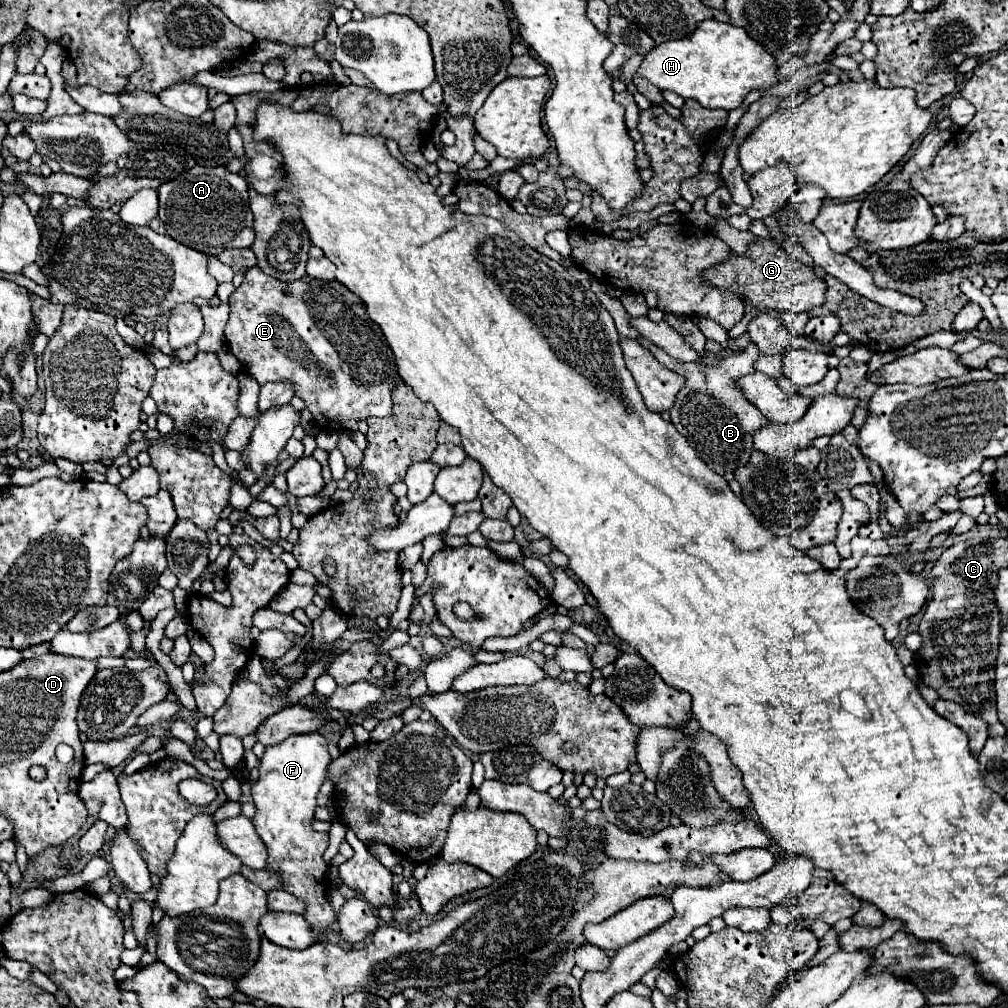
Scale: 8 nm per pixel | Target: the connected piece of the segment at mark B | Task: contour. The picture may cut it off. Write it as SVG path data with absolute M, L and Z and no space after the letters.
M641 338L639 340L643 348L647 348L665 368L685 376L687 384L683 386L683 390L677 394L677 400L671 408L671 422L675 424L675 428L687 438L689 446L697 452L697 456L707 462L707 466L717 472L717 474L725 474L725 472L733 472L739 466L747 464L747 458L753 450L753 432L767 426L767 418L747 400L747 396L743 394L743 390L737 386L739 378L753 374L755 368L753 364L759 360L761 352L757 350L755 344L749 344L743 352L733 354L733 356L725 356L721 358L715 366L705 366L701 362L679 362L675 358L671 358L663 348L659 348L657 344L653 344L651 340Z

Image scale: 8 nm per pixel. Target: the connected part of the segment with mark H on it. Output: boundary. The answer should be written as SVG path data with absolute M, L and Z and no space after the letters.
M703 20L691 36L655 46L643 58L637 74L659 90L671 90L711 110L735 110L753 88L769 88L777 82L775 60L743 28L717 20Z

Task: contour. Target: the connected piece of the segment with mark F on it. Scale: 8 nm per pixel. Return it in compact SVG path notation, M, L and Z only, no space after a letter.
M293 734L281 744L265 750L259 764L261 776L251 790L257 808L253 824L269 850L267 870L277 870L283 876L283 890L307 900L307 910L303 916L307 918L319 940L325 940L323 930L335 918L325 892L327 864L323 862L323 852L329 846L329 834L315 831L309 824L313 822L315 798L325 782L329 762L331 756L327 752L327 738L323 734Z

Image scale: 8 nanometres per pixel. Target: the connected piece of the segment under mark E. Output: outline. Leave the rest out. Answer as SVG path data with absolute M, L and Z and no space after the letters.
M253 266L247 270L243 284L229 297L228 304L231 314L225 326L225 343L237 360L245 364L245 372L259 384L289 380L295 386L295 396L305 402L317 426L357 432L359 420L393 414L393 388L401 382L393 350L381 328L369 318L361 298L339 280L325 282L305 274L293 282L281 282Z

